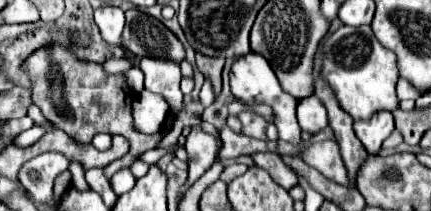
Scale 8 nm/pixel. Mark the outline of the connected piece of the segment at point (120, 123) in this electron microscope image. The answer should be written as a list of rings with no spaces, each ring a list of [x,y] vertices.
[[[51,44],[35,50],[23,64],[21,70],[27,72],[31,80],[31,100],[41,108],[43,116],[55,126],[67,132],[71,138],[83,144],[91,143],[98,133],[119,134],[129,140],[129,152],[104,168],[108,180],[121,168],[131,164],[145,150],[157,148],[163,140],[163,132],[141,134],[133,124],[131,88],[125,84],[122,74],[107,75],[101,64],[81,60],[71,48],[61,44]]]

